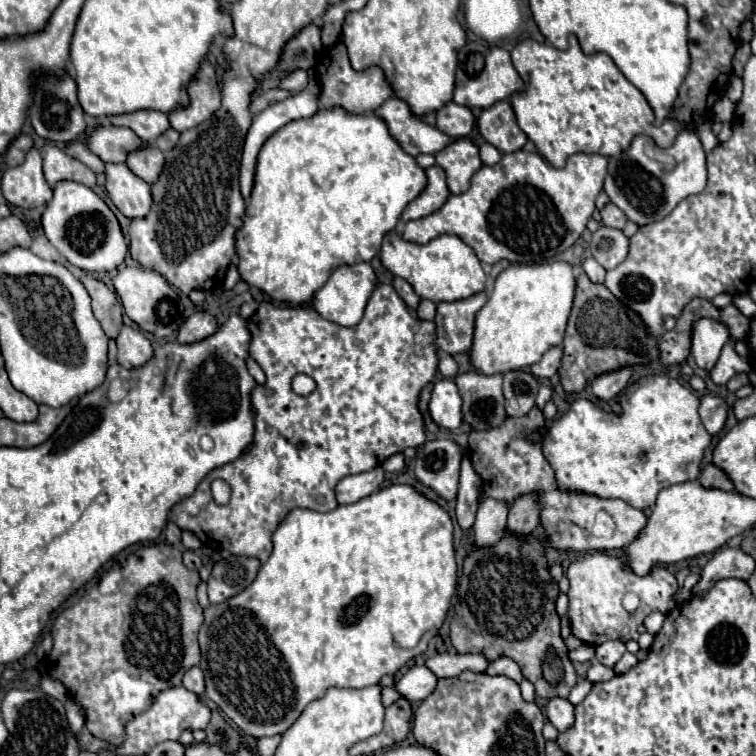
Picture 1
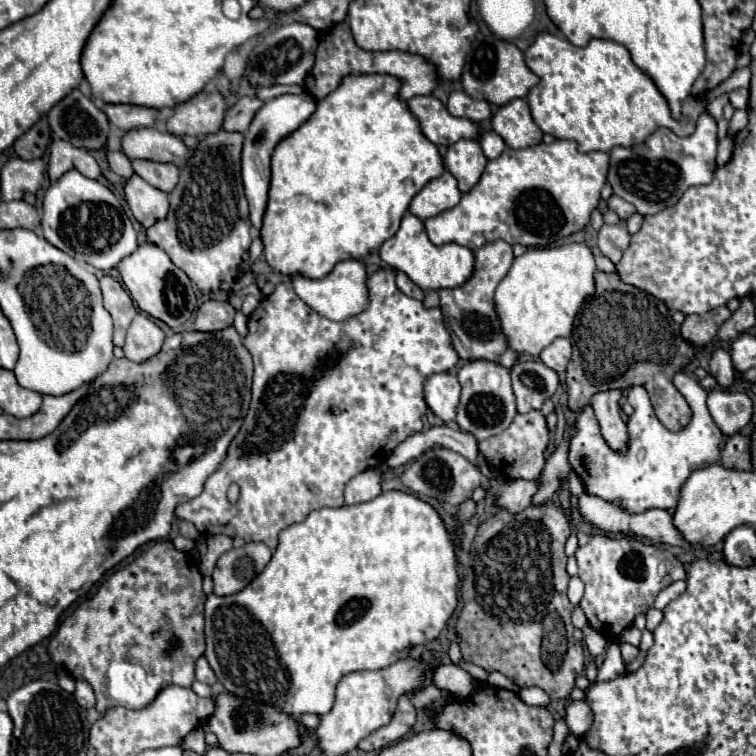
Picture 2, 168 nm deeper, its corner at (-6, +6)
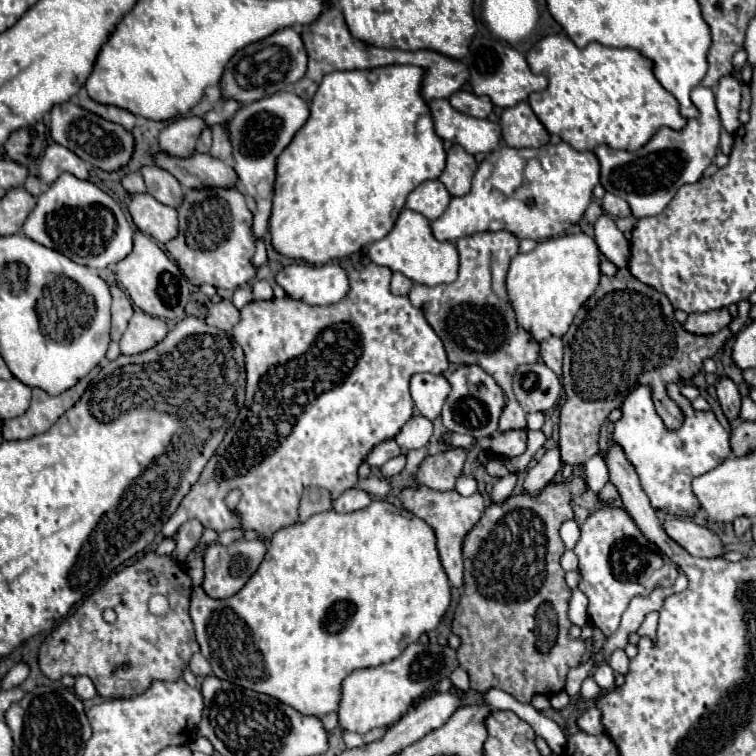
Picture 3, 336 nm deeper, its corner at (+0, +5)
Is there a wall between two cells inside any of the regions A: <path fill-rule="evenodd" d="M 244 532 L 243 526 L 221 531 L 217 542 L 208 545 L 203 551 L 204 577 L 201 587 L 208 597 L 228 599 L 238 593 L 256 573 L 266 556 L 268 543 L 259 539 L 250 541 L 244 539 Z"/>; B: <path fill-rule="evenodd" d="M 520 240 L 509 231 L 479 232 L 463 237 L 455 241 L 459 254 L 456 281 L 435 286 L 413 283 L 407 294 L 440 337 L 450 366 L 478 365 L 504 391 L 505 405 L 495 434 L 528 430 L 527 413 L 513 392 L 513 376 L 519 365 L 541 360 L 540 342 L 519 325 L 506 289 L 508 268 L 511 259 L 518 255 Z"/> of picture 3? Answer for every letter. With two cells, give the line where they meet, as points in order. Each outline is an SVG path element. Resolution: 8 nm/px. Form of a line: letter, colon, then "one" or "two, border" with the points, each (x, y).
A: two, border (243, 538), (234, 540), (229, 544), (216, 542)
B: one

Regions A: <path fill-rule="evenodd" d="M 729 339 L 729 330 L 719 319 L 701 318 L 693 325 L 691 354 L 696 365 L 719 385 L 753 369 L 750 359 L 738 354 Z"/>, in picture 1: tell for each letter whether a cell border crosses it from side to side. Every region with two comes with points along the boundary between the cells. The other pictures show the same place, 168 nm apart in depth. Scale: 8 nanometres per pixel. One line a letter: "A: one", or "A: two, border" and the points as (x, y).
A: two, border (728, 340), (722, 346), (718, 359), (709, 370), (709, 373)

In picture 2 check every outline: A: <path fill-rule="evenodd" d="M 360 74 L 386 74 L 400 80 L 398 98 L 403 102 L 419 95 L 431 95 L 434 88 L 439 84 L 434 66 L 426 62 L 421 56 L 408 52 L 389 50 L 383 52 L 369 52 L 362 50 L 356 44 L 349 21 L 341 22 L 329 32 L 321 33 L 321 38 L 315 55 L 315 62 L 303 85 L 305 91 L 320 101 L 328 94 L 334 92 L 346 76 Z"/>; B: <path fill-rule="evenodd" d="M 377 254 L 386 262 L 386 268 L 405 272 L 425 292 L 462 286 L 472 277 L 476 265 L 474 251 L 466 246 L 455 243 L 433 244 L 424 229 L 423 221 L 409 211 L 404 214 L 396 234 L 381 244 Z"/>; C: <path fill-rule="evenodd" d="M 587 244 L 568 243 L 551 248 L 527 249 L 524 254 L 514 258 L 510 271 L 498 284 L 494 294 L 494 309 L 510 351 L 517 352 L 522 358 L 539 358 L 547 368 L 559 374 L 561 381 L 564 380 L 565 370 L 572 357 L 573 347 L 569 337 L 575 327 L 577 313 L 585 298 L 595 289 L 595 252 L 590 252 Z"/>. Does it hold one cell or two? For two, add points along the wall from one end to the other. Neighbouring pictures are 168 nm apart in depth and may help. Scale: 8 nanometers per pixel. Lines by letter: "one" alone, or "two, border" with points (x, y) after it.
A: one
B: one
C: two, border (568, 337), (557, 337), (538, 357)

